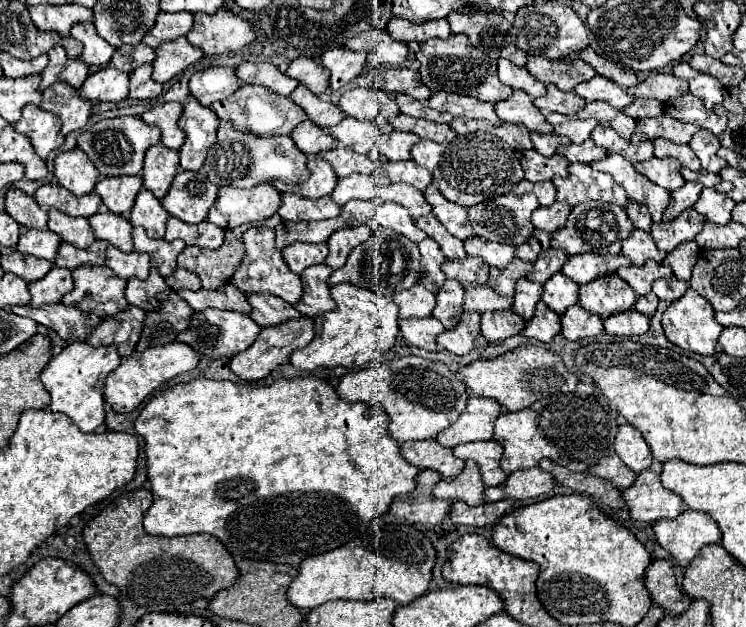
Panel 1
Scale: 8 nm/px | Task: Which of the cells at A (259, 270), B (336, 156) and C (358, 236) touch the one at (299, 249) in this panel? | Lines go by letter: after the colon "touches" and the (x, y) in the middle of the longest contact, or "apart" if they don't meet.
A: touches (287, 264)
B: apart
C: touches (328, 251)

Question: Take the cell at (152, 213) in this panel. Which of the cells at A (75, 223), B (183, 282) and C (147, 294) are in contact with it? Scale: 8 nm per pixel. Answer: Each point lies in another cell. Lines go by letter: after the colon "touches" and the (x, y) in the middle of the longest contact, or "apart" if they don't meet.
A: apart
B: apart
C: apart

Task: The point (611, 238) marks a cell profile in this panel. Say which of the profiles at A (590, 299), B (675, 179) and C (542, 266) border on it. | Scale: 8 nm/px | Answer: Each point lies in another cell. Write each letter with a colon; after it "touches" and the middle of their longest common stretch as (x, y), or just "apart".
A: apart
B: apart
C: touches (562, 249)

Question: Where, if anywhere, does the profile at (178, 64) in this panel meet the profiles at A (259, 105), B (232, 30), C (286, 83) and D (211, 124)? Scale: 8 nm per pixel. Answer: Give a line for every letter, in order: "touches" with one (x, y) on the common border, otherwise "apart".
A: apart
B: touches (194, 46)
C: apart
D: apart

